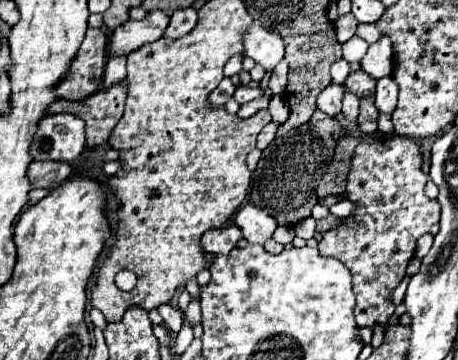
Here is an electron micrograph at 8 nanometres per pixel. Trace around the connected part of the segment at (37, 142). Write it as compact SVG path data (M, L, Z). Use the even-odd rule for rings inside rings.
M48 114L38 122L30 156L36 162L72 162L84 150L84 120L74 114Z

